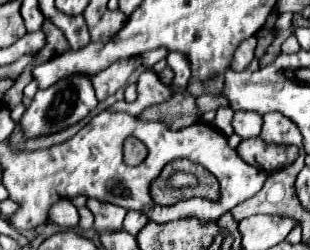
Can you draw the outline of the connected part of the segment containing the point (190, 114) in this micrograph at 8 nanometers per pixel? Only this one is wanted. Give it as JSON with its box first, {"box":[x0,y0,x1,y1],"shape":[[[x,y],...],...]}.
{"box":[138,93,198,129],"shape":[[[176,93],[170,101],[164,101],[160,105],[146,107],[138,119],[142,121],[162,121],[170,129],[182,129],[198,121],[196,111],[196,99],[190,93]]]}

